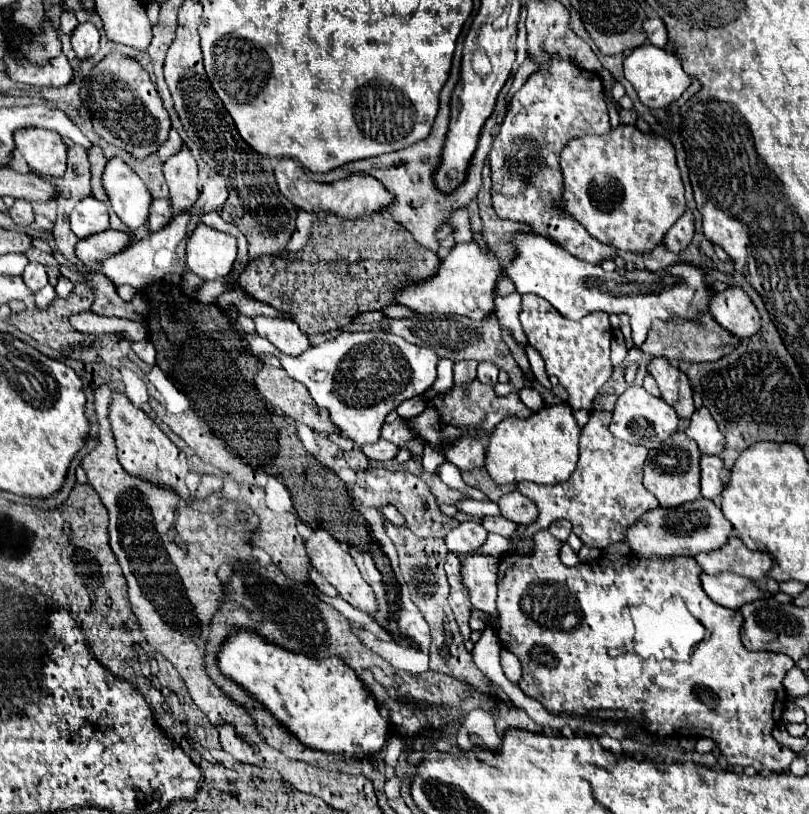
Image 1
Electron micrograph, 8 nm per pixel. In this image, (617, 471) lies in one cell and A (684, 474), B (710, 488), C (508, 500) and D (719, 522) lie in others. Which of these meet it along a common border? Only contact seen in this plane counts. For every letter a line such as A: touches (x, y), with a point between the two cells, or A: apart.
A: touches (643, 483)
B: apart
C: touches (535, 506)
D: touches (637, 520)

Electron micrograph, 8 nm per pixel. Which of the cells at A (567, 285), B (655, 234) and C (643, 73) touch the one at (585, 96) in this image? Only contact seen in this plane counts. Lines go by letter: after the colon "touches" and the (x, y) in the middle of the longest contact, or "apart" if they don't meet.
A: touches (567, 249)
B: touches (562, 190)
C: apart

